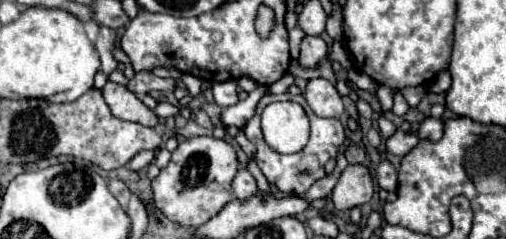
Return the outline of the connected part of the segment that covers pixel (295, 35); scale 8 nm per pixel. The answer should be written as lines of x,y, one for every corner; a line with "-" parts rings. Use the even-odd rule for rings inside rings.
293,28
293,30
289,30
289,46
291,46
291,52
293,52
293,58
297,58
297,54
295,52
299,52
299,44
301,44
301,40
305,38
305,32
301,30
301,28

